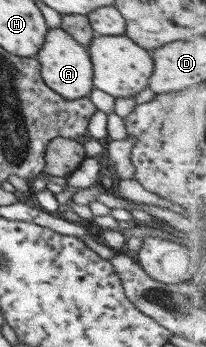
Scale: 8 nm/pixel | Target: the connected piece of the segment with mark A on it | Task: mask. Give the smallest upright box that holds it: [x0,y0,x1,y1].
[36,28,92,101]

